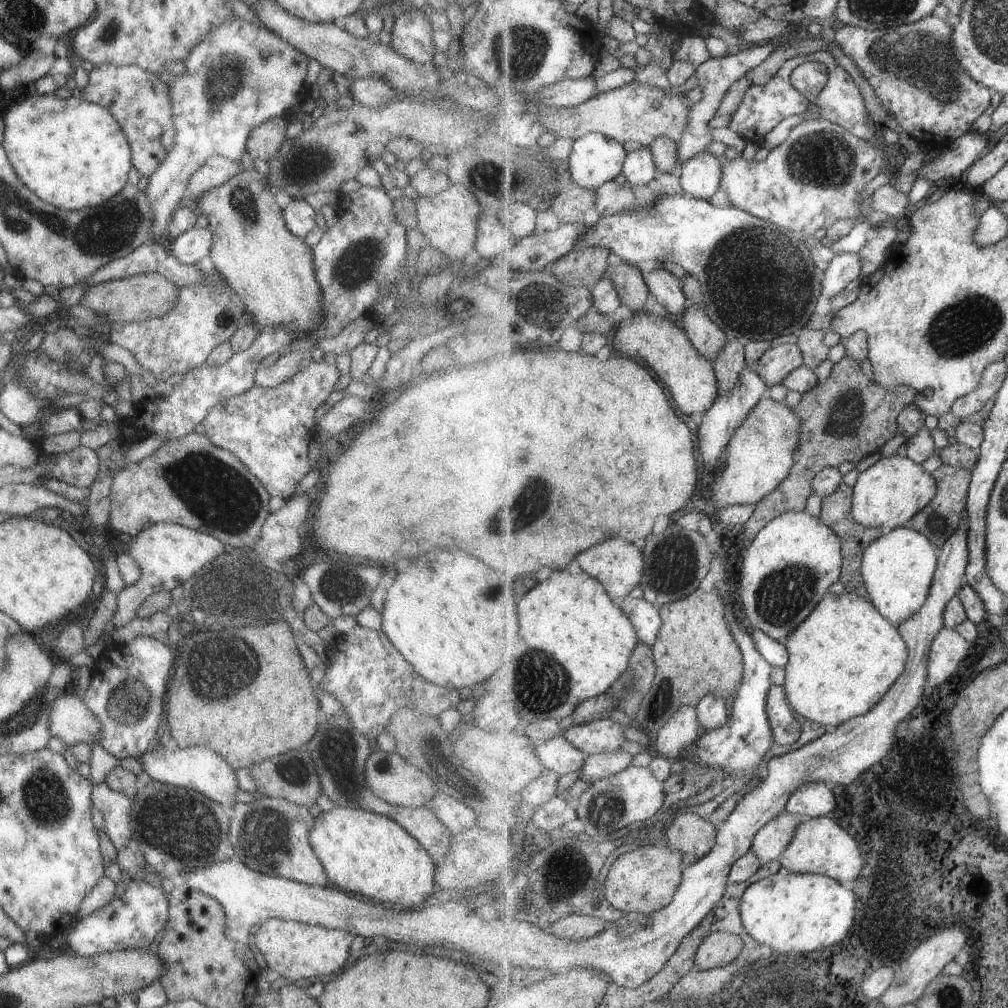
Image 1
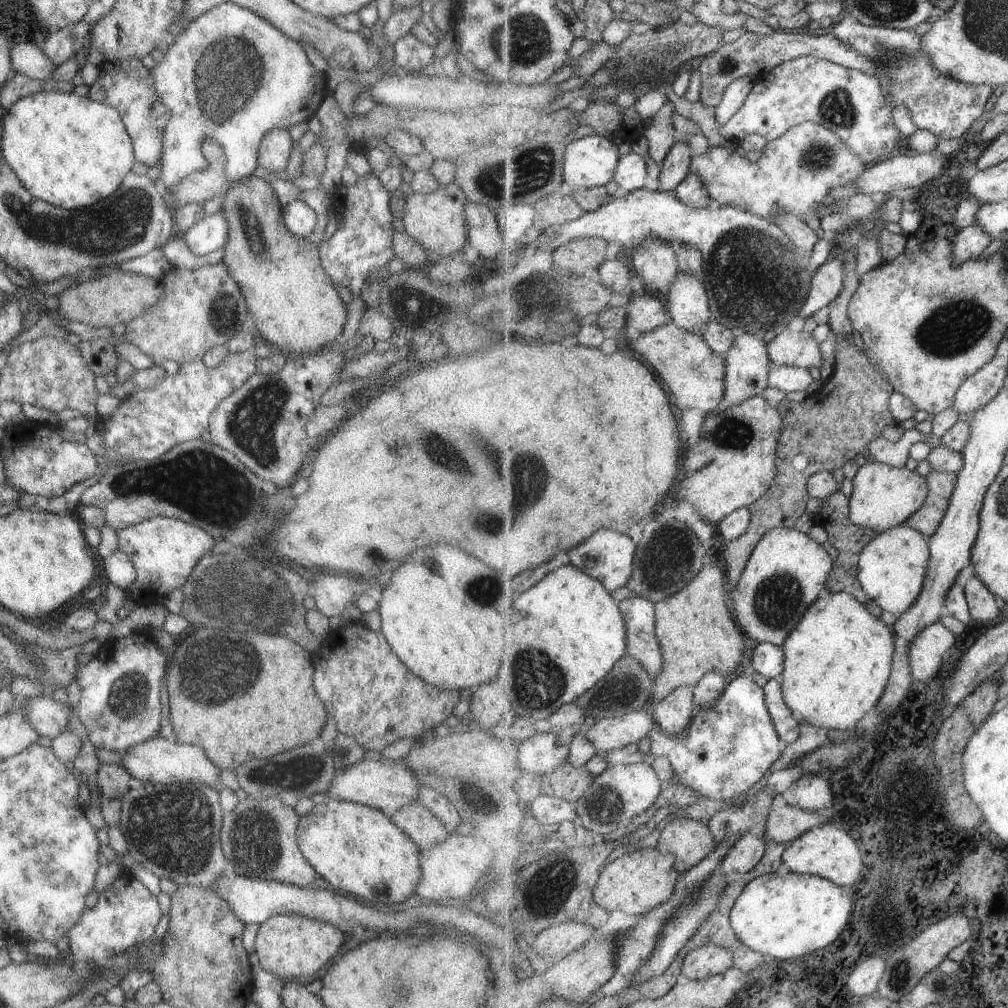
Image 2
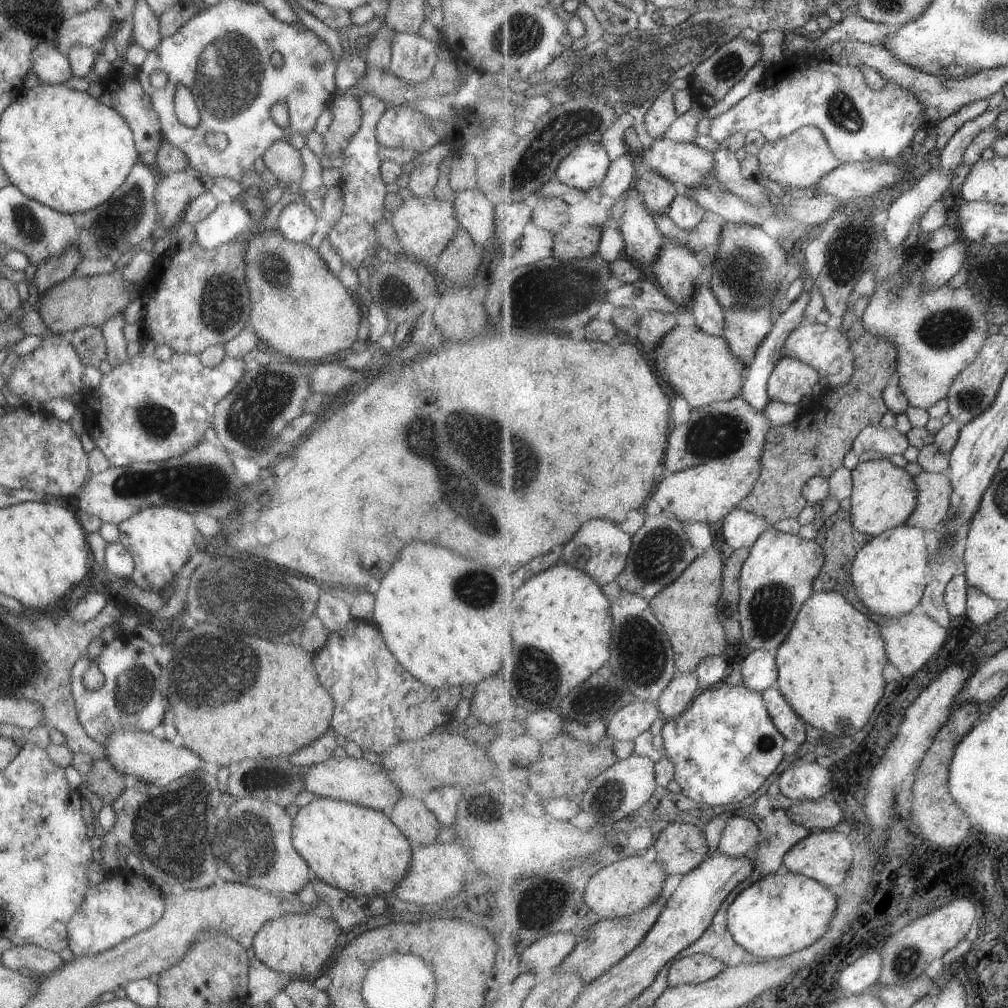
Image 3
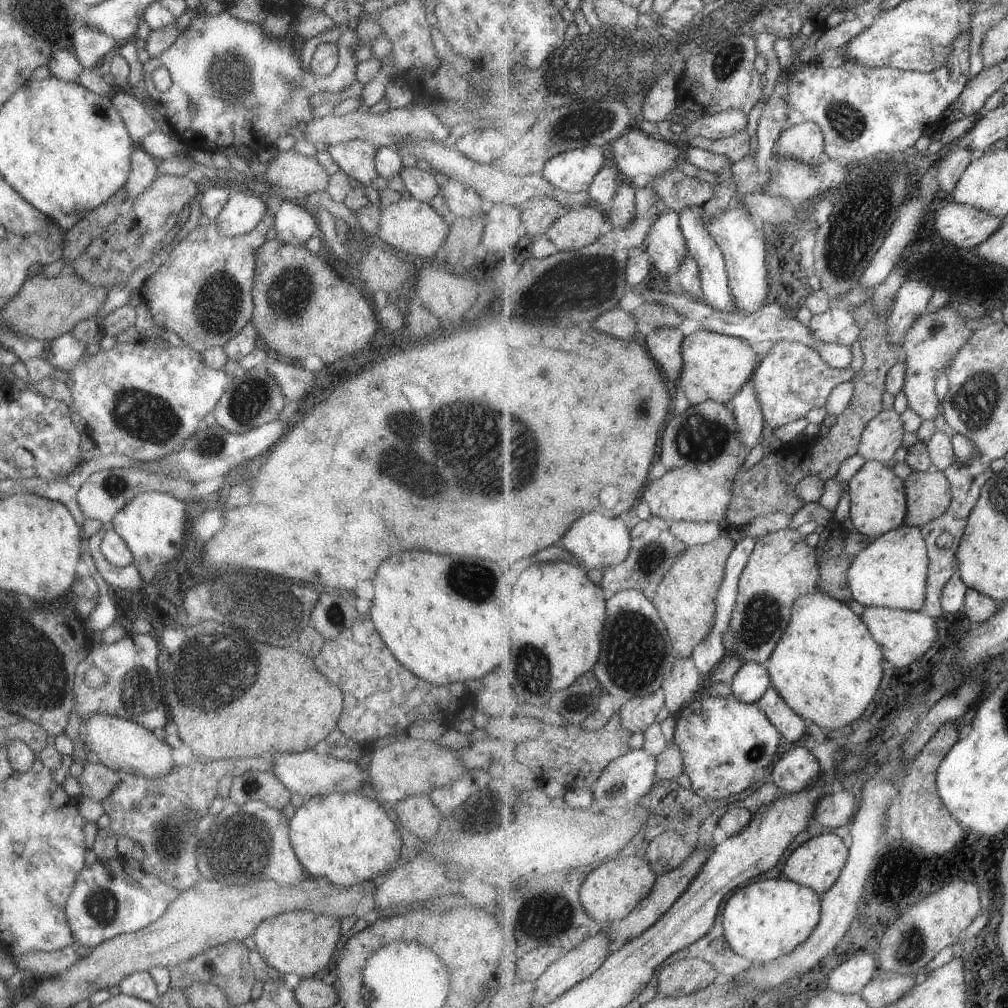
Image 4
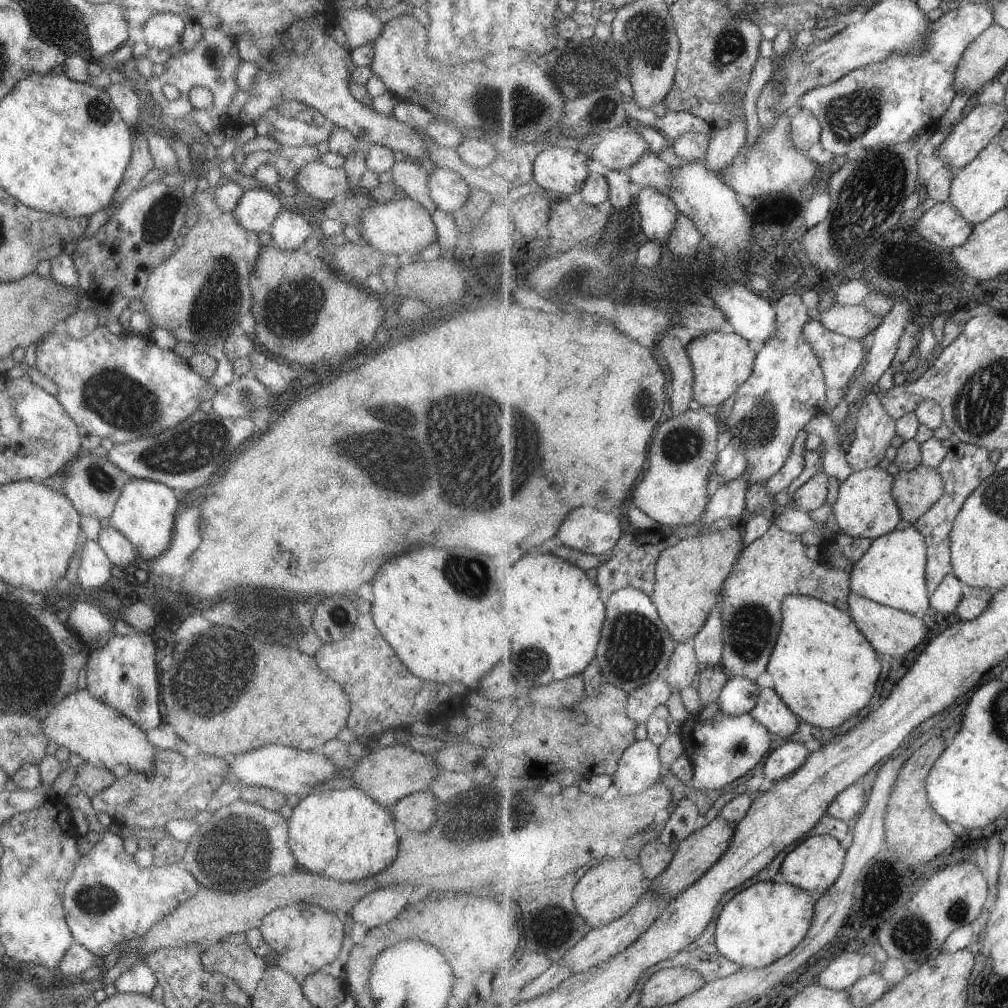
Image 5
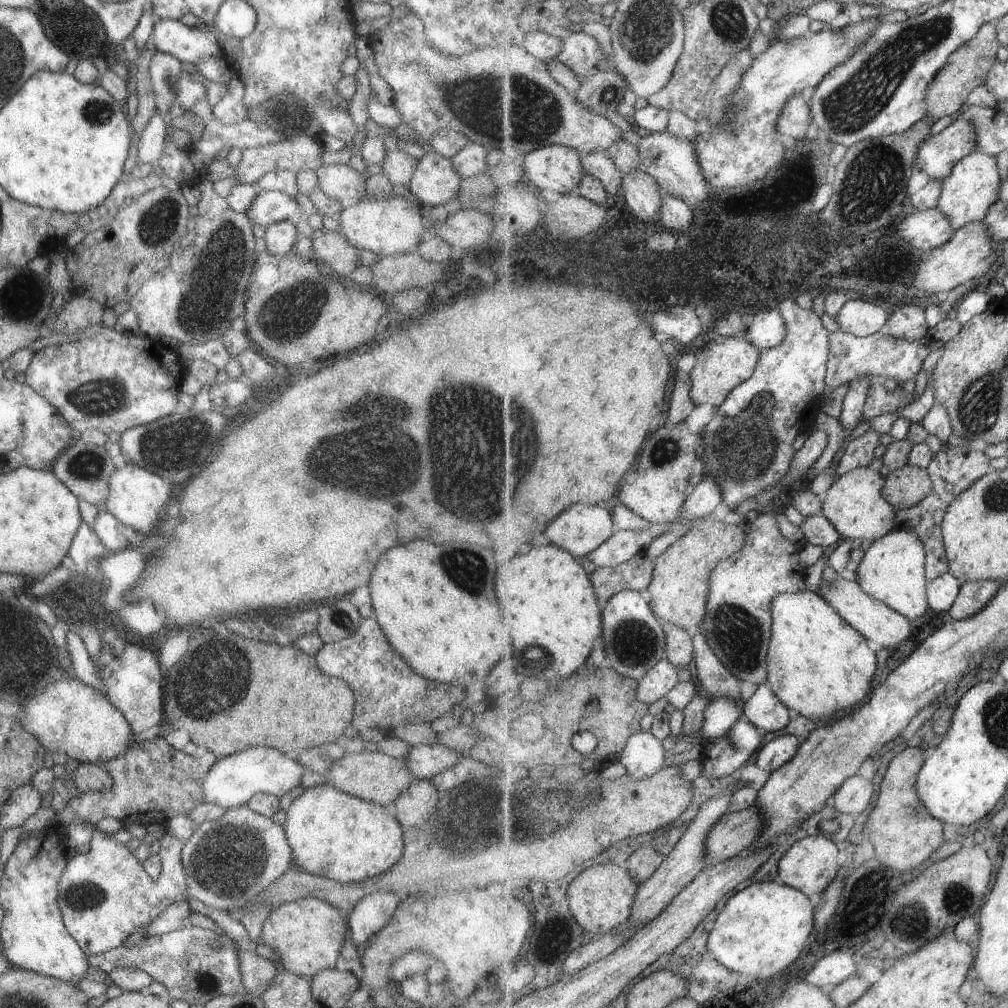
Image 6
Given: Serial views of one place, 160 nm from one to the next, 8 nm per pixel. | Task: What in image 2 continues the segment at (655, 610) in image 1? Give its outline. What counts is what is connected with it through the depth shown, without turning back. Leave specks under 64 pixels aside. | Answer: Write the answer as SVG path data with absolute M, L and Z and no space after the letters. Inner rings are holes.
M636 595L620 602L626 619L628 654L636 658L650 674L653 682L662 673L662 646L655 636L655 606Z

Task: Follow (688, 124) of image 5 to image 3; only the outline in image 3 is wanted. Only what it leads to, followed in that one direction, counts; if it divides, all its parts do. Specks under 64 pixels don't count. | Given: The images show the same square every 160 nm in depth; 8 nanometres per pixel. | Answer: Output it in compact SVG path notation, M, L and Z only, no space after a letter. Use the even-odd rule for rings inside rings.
M817 59L811 62L808 69L794 69L787 60L781 64L767 68L763 79L756 84L748 95L745 95L726 113L713 118L709 136L715 142L723 142L735 132L746 133L758 130L766 142L788 137L791 133L807 125L815 125L826 134L830 147L842 163L868 163L871 161L894 161L907 147L914 146L913 136L917 130L926 129L929 125L925 120L926 110L922 100L897 83L885 81L885 87L880 91L869 88L865 82L863 70L853 65L842 65L827 59Z

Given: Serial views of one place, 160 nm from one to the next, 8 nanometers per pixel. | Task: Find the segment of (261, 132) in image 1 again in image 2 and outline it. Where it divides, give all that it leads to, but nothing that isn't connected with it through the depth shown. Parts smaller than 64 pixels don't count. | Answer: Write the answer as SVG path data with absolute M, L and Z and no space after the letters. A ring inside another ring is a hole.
M274 128L268 130L259 141L256 164L261 166L267 175L282 170L287 164L292 144L287 129Z

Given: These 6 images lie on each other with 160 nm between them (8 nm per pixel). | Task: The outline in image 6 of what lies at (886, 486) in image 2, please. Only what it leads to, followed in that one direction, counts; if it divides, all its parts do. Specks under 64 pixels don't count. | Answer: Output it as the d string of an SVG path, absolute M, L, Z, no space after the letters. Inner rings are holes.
M859 467L835 479L824 500L823 514L845 539L867 539L874 543L898 526L897 509L883 496L886 477L873 468Z

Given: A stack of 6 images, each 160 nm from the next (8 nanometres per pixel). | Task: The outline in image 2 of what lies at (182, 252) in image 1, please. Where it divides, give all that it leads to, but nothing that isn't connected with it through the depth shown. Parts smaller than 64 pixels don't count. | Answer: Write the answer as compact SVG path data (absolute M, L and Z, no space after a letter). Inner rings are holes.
M220 210L203 215L182 234L183 242L193 254L202 258L222 246L226 239L226 228L227 221Z

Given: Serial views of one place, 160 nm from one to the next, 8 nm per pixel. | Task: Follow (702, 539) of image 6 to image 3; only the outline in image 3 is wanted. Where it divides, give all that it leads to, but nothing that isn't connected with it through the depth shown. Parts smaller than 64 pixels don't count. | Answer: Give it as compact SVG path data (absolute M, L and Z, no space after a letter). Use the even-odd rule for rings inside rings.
M711 547L666 589L650 599L651 608L659 614L659 622L674 646L678 673L695 673L701 661L711 655L729 657L730 638L722 623L719 603L722 600L722 578L725 564L717 547Z

